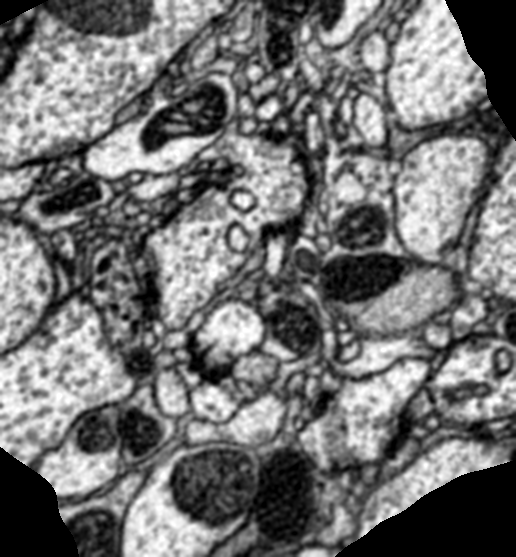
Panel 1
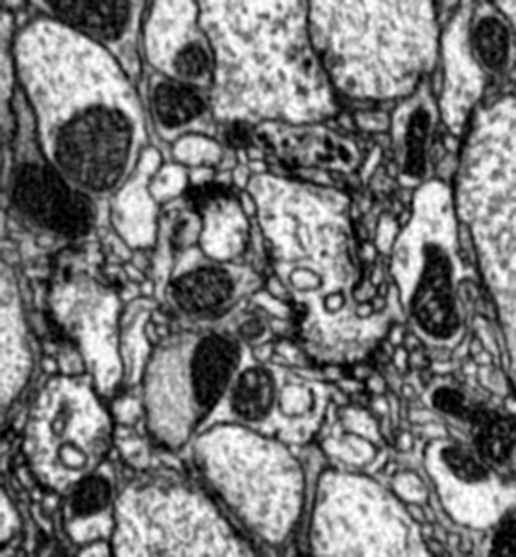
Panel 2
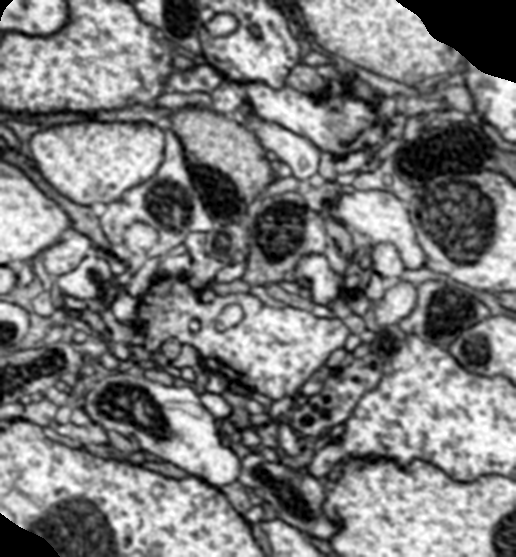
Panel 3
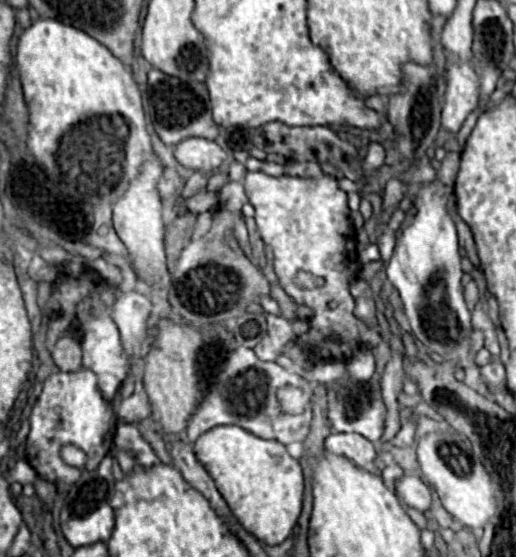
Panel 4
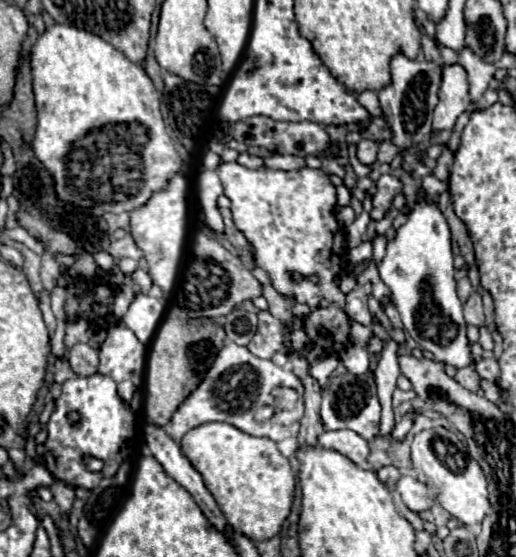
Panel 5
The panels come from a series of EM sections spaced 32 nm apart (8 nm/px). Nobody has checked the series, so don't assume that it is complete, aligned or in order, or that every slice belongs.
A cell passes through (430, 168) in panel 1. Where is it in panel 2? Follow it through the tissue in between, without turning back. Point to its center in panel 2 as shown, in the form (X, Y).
(263, 483)

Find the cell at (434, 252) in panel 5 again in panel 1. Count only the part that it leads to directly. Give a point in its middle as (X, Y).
(168, 136)

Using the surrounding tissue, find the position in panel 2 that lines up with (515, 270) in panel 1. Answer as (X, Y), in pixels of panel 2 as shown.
(148, 511)

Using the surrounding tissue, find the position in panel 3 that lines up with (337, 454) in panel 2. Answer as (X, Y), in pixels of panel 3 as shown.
(69, 241)

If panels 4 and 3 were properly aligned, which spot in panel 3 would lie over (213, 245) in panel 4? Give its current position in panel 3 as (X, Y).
(311, 261)

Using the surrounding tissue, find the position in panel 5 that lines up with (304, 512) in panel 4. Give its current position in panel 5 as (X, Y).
(294, 508)

